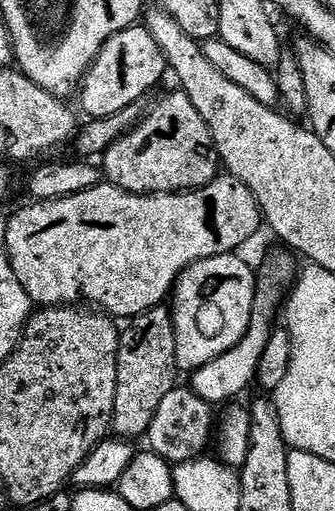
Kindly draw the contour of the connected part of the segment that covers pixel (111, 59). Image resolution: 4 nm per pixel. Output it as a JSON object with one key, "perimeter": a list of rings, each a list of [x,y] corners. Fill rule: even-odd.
{"perimeter":[[[135,25],[124,29],[120,33],[113,35],[113,37],[105,43],[100,49],[96,61],[92,61],[92,65],[86,71],[86,75],[80,84],[82,107],[87,111],[87,116],[89,116],[90,119],[112,117],[116,113],[120,113],[120,109],[145,100],[145,95],[161,81],[162,74],[167,74],[167,71],[168,68],[164,53],[160,49],[160,45],[156,45],[156,41],[152,41],[152,33],[148,33],[145,26]]]}

